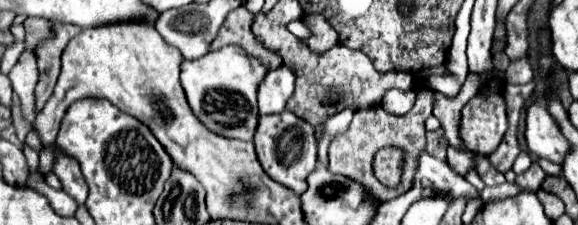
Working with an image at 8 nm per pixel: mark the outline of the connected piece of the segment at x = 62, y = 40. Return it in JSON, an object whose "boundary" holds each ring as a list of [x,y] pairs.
{"boundary":[[[54,23],[54,37],[52,41],[46,39],[38,45],[36,57],[38,57],[38,69],[40,69],[40,81],[34,91],[34,109],[40,113],[40,109],[46,105],[48,97],[52,95],[52,89],[56,85],[61,70],[61,55],[66,47],[66,43],[78,35],[81,28],[77,25],[62,25]]]}

